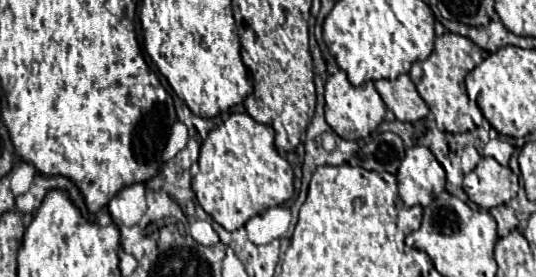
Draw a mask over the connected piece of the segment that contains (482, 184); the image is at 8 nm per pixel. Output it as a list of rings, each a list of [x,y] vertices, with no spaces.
[[[483,157],[479,165],[465,175],[463,189],[473,203],[483,209],[493,209],[509,203],[517,195],[519,183],[509,167],[499,165],[493,157]]]

